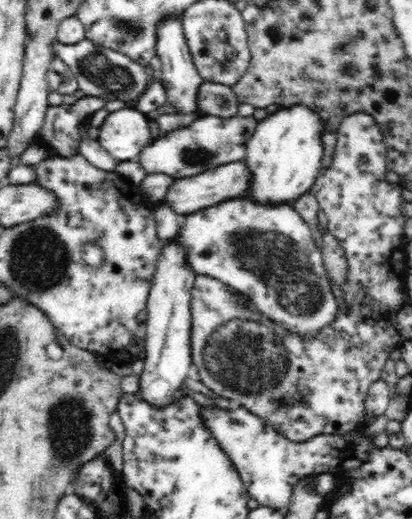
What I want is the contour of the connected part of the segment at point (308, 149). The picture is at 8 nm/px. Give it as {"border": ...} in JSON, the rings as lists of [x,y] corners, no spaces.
{"border":[[[304,105],[272,109],[265,119],[258,122],[253,136],[246,143],[246,154],[243,160],[252,173],[252,184],[243,196],[261,205],[275,205],[275,203],[292,204],[301,195],[305,195],[315,183],[322,168],[324,154],[322,129],[323,124],[316,111]]]}

